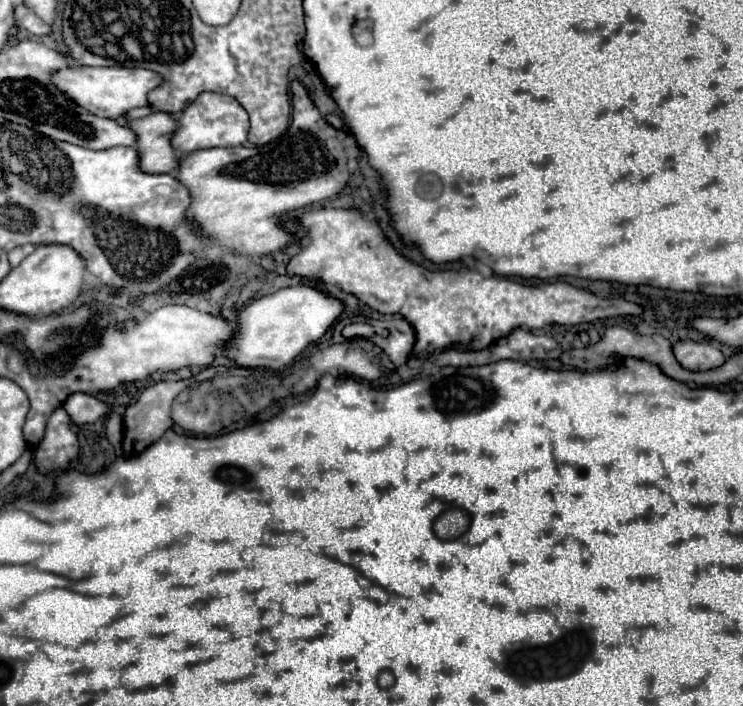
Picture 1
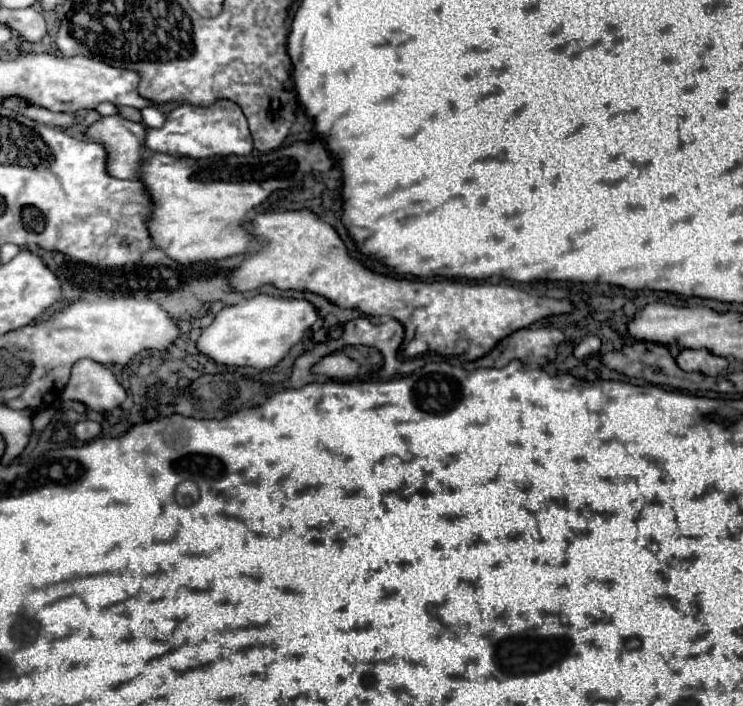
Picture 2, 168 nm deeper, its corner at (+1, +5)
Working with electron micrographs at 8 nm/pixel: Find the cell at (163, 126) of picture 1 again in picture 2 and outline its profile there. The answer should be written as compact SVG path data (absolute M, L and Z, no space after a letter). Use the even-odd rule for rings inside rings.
M110 115L92 123L82 135L108 151L108 175L116 179L134 179L138 175L146 135L142 123Z

